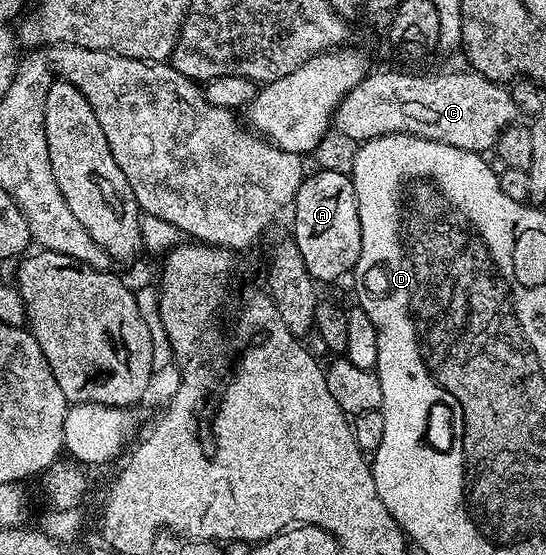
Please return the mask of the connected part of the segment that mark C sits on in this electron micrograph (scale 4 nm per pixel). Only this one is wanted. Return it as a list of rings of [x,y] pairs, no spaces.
[[[399,70],[368,73],[336,108],[334,129],[360,144],[390,134],[412,134],[486,155],[494,151],[503,129],[516,121],[516,106],[506,85],[490,82],[474,72],[466,73],[402,74]]]

